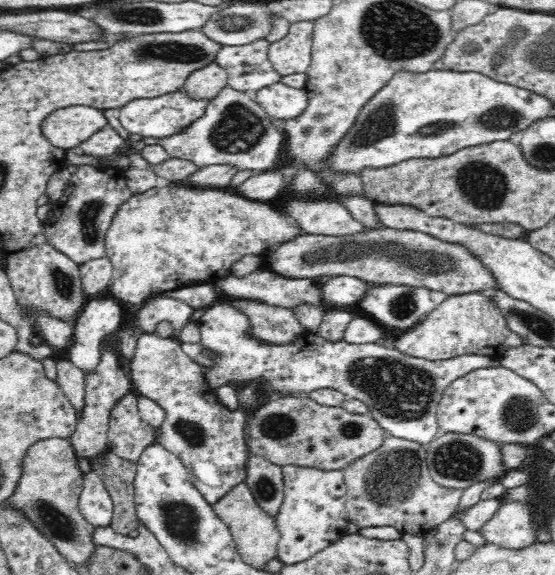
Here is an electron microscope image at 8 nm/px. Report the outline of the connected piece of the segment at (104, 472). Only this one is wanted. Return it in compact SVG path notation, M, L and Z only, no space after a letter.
M108 450L105 465L103 467L98 467L98 465L93 464L93 470L103 480L104 486L111 494L111 499L113 500L114 508L111 527L116 533L128 537L128 534L136 529L138 525L134 502L134 479L137 473L137 464L122 459L122 457L118 457L112 451Z

